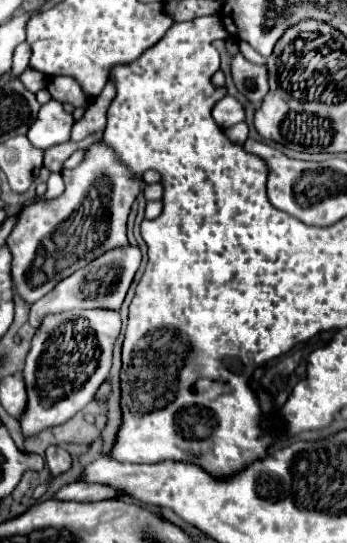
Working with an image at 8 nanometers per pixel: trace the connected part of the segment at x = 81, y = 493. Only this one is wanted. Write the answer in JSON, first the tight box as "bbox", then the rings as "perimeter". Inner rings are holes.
{"bbox":[53,483,119,501],"perimeter":[[[71,483],[61,487],[53,499],[57,501],[101,501],[101,499],[113,499],[119,497],[119,493],[113,487],[107,485],[91,485],[91,483]]]}

